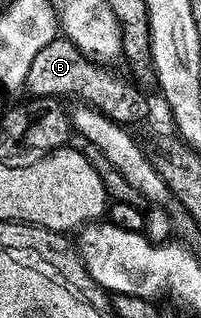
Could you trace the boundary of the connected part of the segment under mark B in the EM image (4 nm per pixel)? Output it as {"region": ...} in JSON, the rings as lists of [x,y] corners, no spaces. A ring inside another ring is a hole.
{"region":[[[57,35],[52,42],[47,43],[42,51],[34,58],[30,66],[26,89],[29,94],[38,97],[77,97],[77,102],[83,103],[87,108],[97,109],[105,113],[114,123],[125,127],[133,127],[139,121],[148,117],[148,101],[140,93],[135,93],[131,85],[123,81],[107,64],[92,61],[82,51],[67,40],[63,35]]]}

